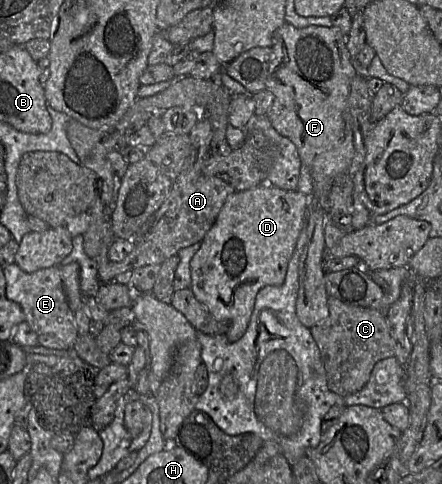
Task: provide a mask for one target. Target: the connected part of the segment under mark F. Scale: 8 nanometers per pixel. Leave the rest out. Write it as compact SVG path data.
M285 22L280 28L274 31L272 34L272 58L270 60L268 75L266 79L265 89L270 91L274 100L267 111L266 115L272 125L272 127L282 136L287 137L296 146L299 157L303 165L306 165L311 173L313 181L313 193L312 196L316 200L316 204L323 208L325 212L328 211L328 196L331 191L333 182L337 176L346 173L352 163L352 159L355 154L355 143L354 143L354 131L353 131L353 119L349 110L349 92L350 84L353 78L358 75L355 67L352 64L352 59L349 55L346 47L346 36L336 27L325 27L310 25L304 28L296 28L291 24Z

